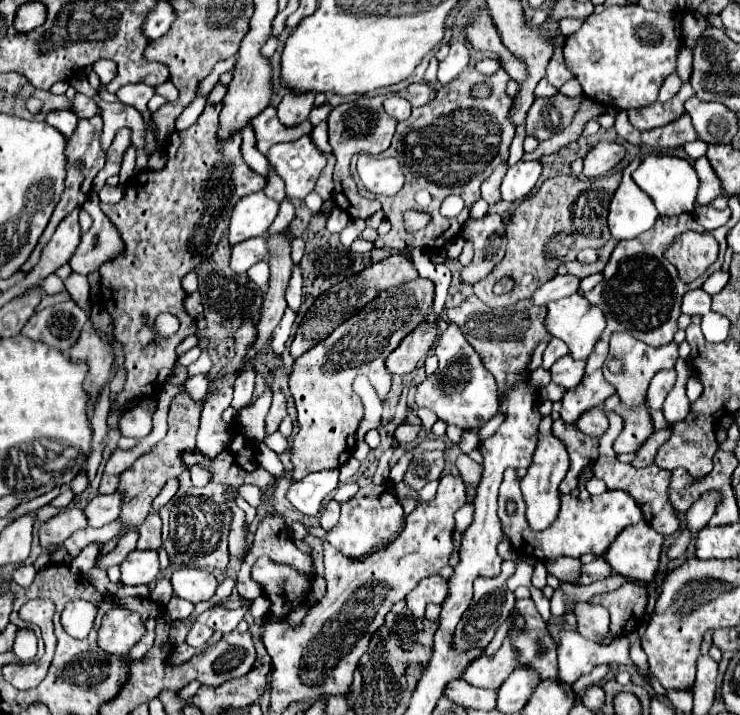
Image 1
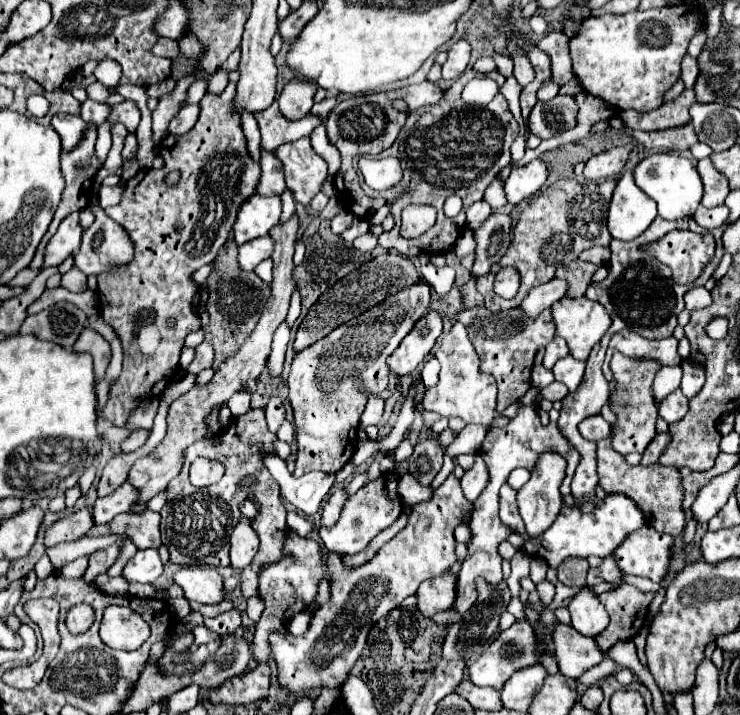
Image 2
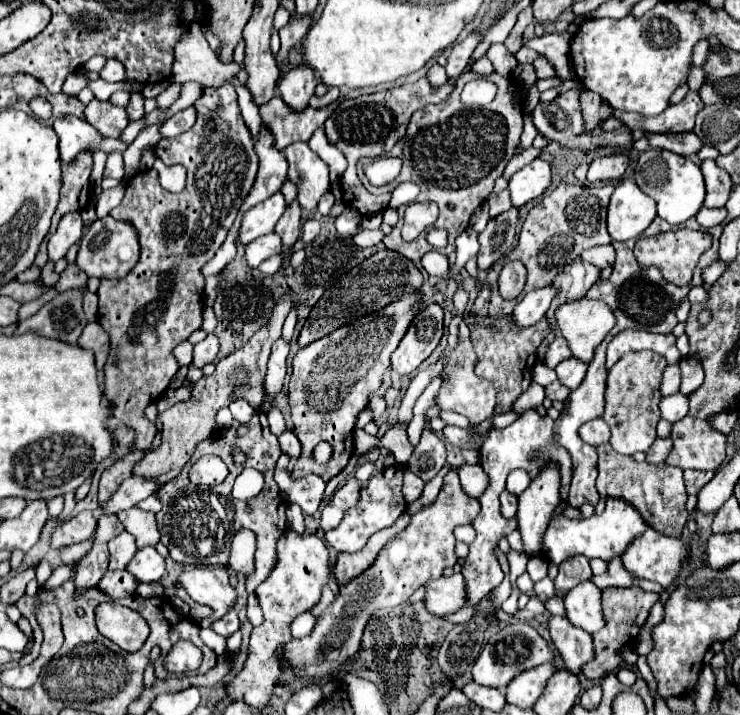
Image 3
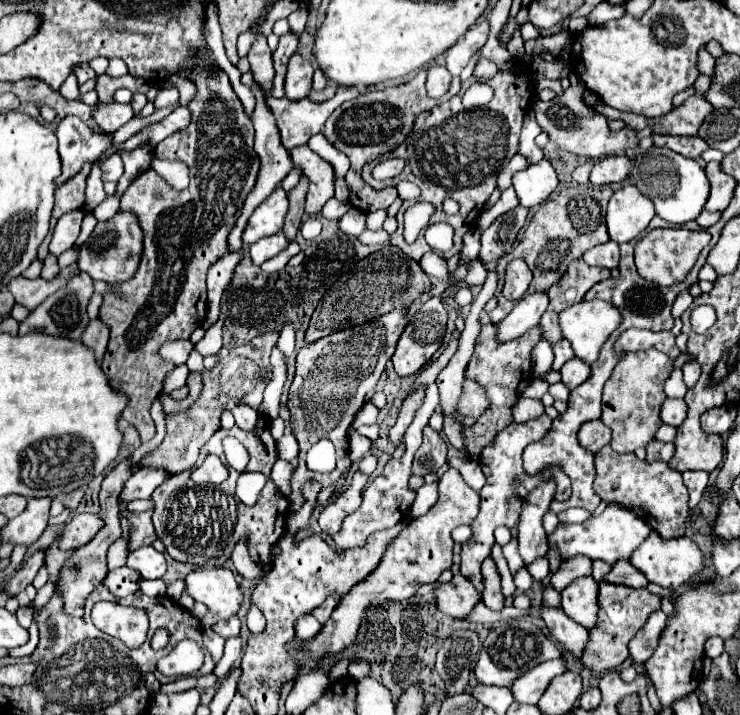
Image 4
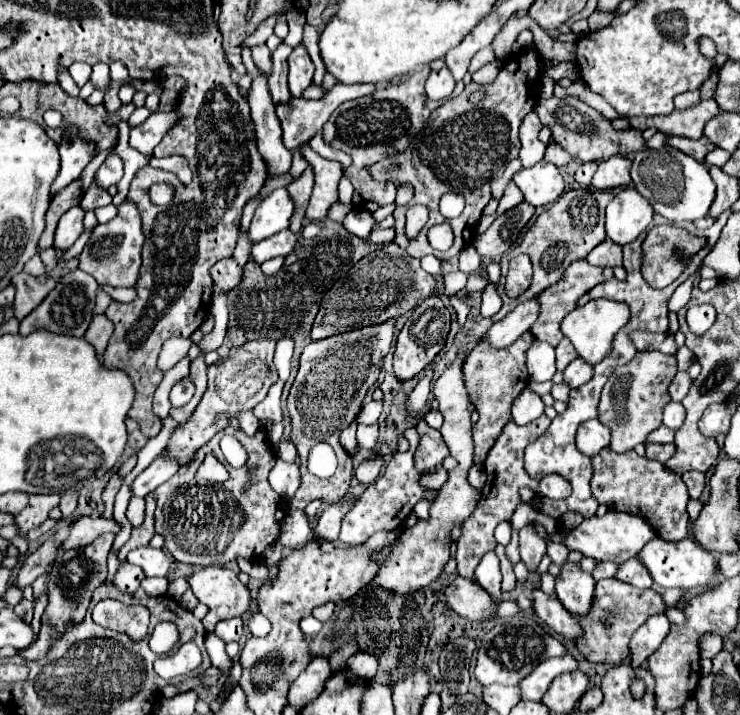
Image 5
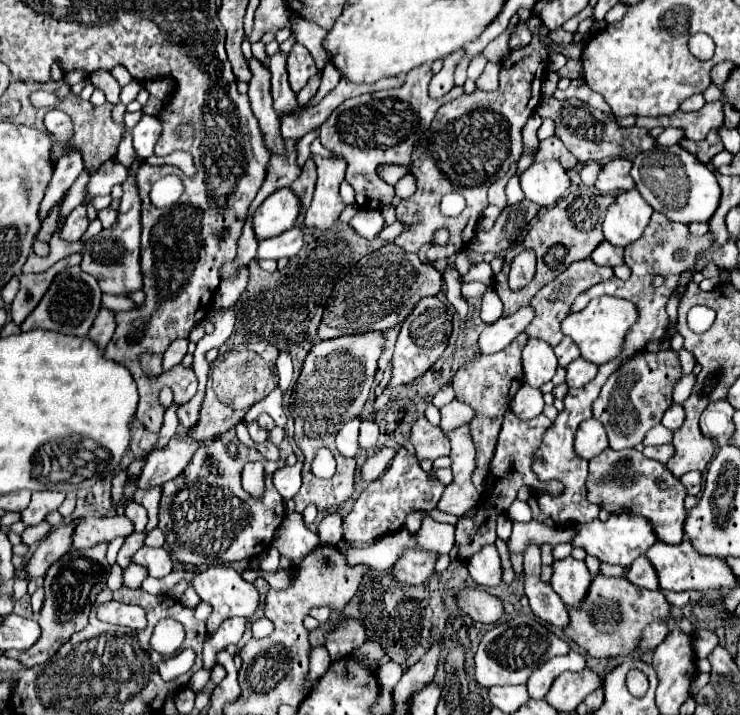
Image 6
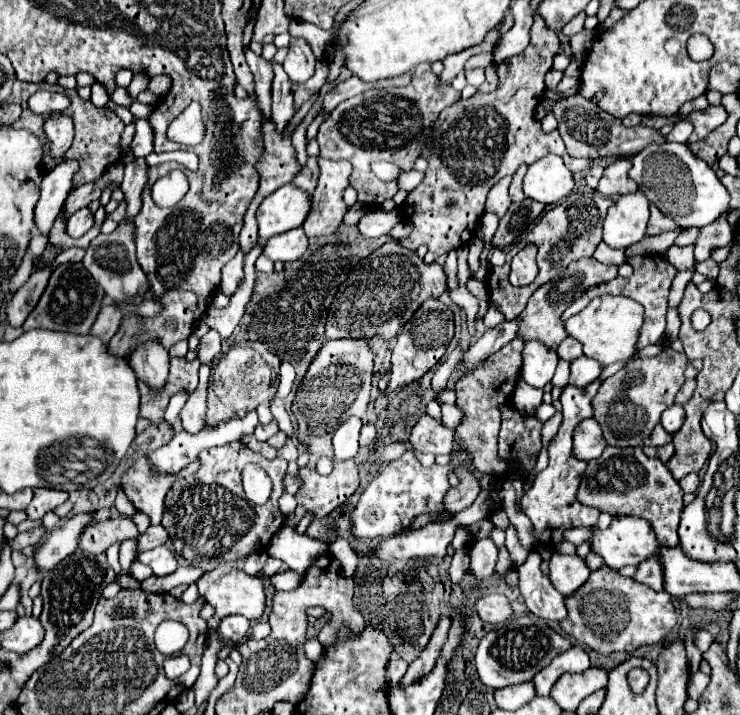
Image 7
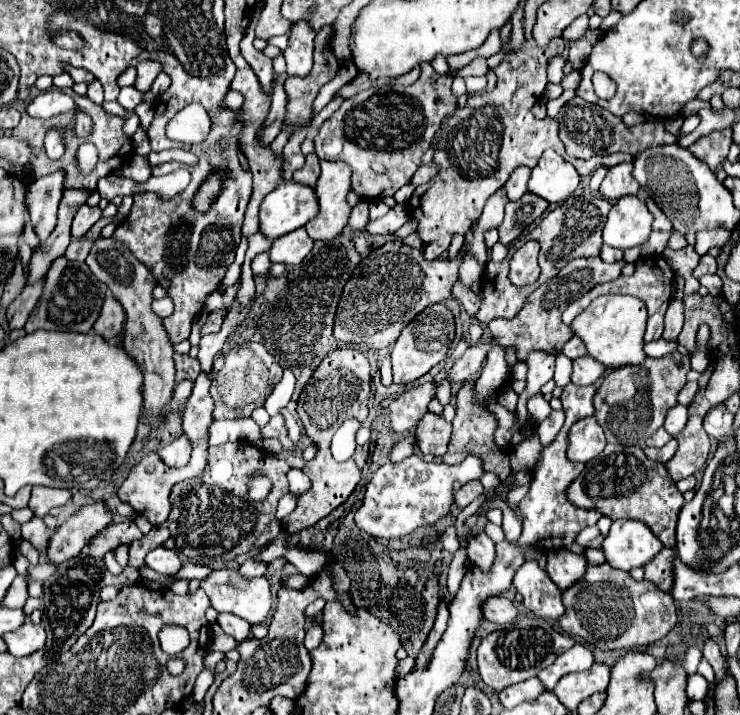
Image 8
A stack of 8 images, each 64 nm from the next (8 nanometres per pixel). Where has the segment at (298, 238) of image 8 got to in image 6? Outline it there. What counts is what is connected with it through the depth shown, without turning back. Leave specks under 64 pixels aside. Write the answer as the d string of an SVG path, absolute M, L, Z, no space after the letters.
M290 228L288 232L282 232L280 236L272 236L268 240L258 242L258 254L256 258L292 258L300 252L300 248L304 246L302 242L302 228Z

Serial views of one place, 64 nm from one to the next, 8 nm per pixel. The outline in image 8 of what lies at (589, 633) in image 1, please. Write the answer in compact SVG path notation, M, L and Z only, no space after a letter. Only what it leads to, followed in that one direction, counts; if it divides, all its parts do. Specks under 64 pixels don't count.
M556 548L548 552L546 572L560 590L566 590L576 584L576 580L582 580L586 572L586 558L580 554L566 552L564 548Z

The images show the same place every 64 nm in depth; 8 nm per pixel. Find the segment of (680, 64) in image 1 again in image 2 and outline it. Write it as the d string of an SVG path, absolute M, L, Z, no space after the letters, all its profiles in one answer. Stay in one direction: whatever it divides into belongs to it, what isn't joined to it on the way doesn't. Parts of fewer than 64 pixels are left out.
M686 54L682 58L682 72L680 72L680 80L686 84L686 88L692 88L694 86L694 80L698 76L698 64L696 64L696 58L692 58L690 54Z

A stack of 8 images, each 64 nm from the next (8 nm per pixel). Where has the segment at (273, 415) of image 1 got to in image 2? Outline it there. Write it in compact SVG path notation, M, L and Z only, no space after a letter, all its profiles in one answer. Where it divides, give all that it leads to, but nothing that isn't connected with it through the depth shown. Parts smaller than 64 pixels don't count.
M278 396L270 398L270 402L266 404L264 412L266 412L268 430L270 430L270 432L278 432L280 424L284 422L284 412L286 412L286 410L284 410L284 404L282 404L282 400L280 400Z

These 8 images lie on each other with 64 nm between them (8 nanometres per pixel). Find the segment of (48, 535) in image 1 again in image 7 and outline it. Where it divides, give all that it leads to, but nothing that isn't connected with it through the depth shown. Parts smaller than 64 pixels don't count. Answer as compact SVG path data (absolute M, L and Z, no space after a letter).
M126 516L102 520L102 522L96 520L88 524L88 528L84 528L84 534L80 534L78 546L86 552L100 554L100 552L106 552L108 546L112 546L114 542L122 542L136 536L138 536L136 524Z

